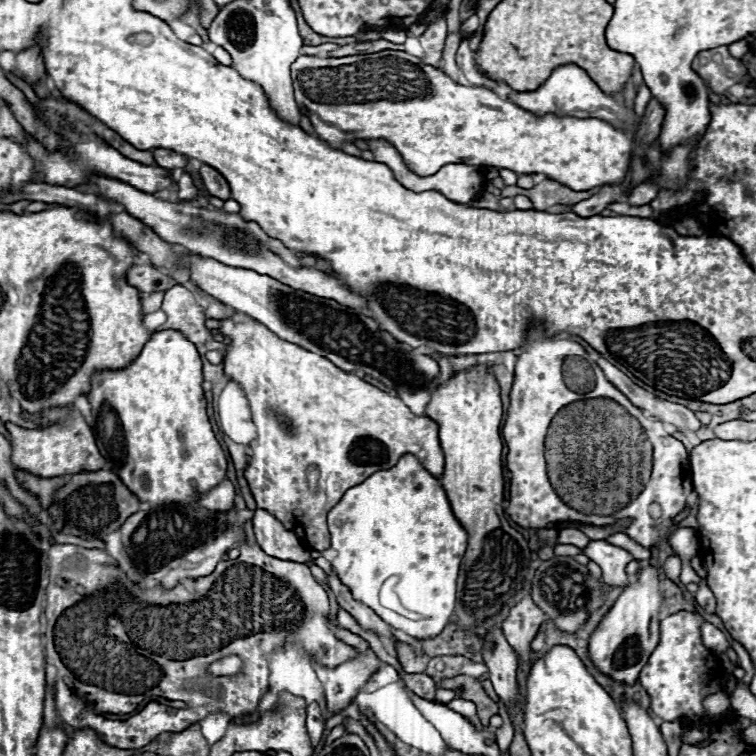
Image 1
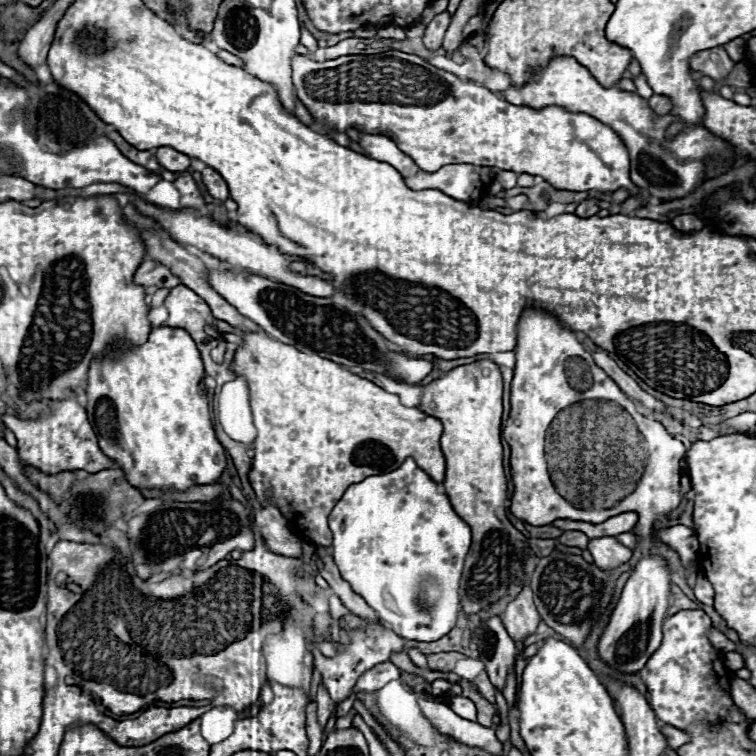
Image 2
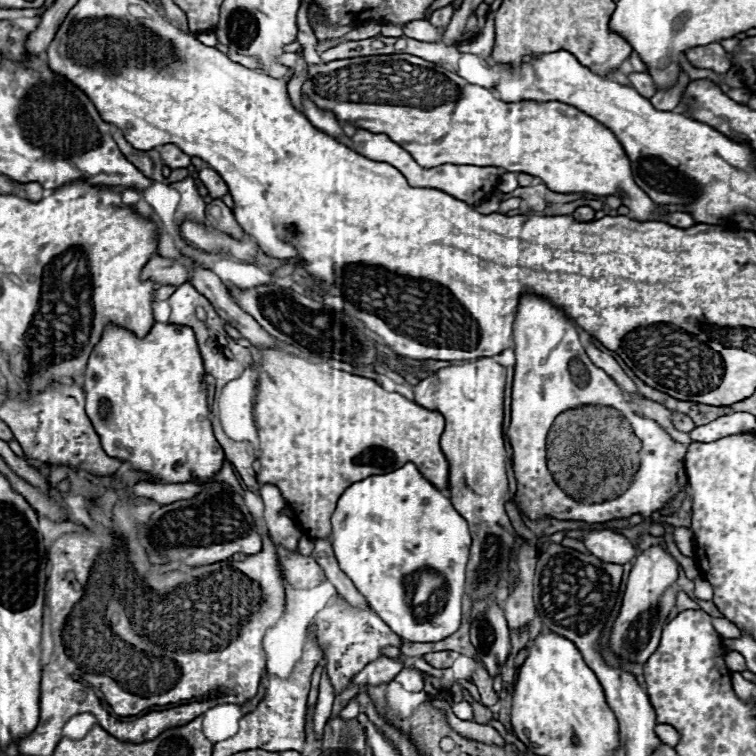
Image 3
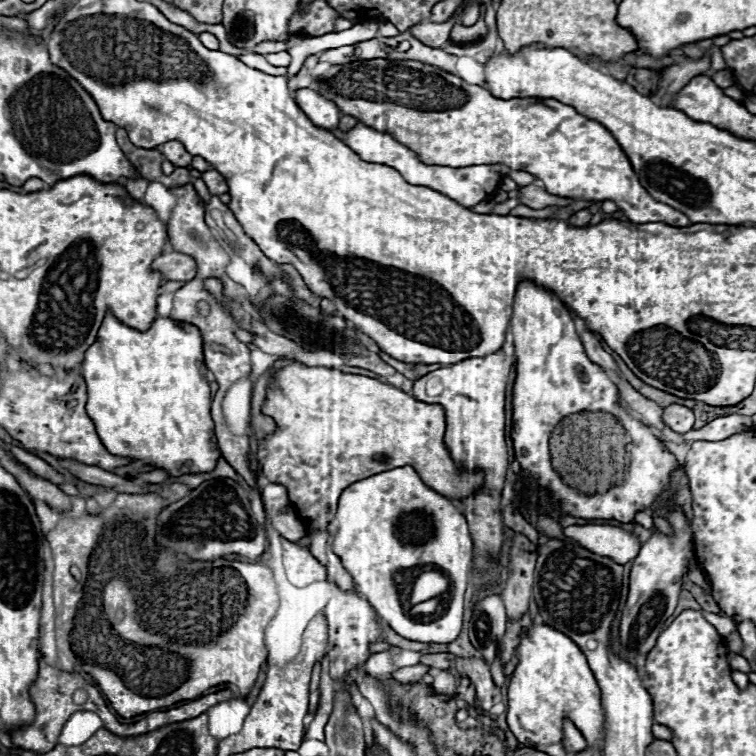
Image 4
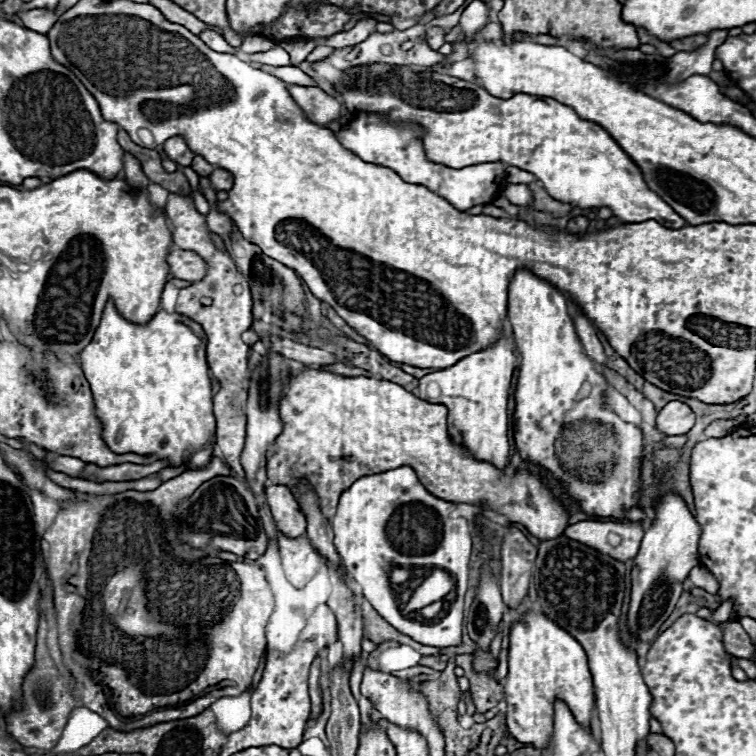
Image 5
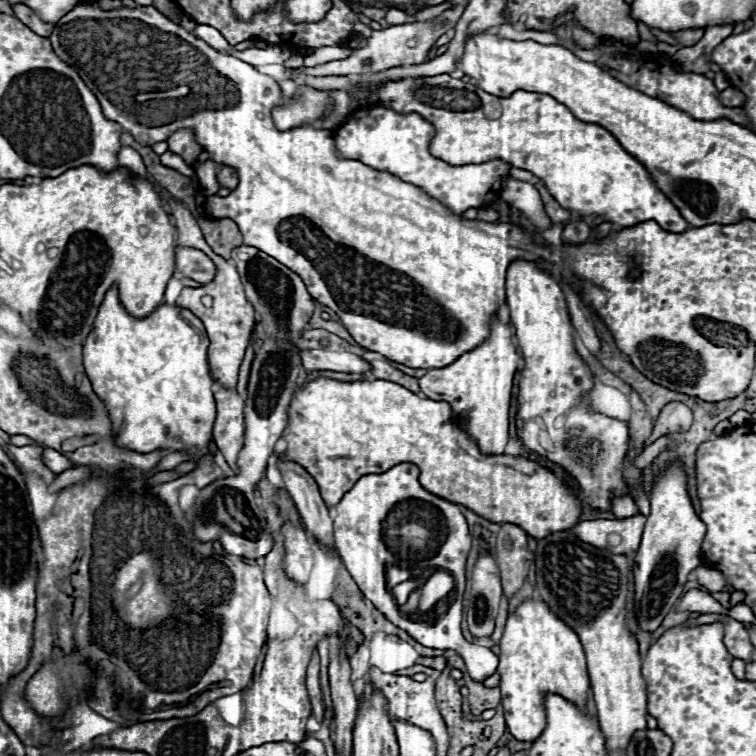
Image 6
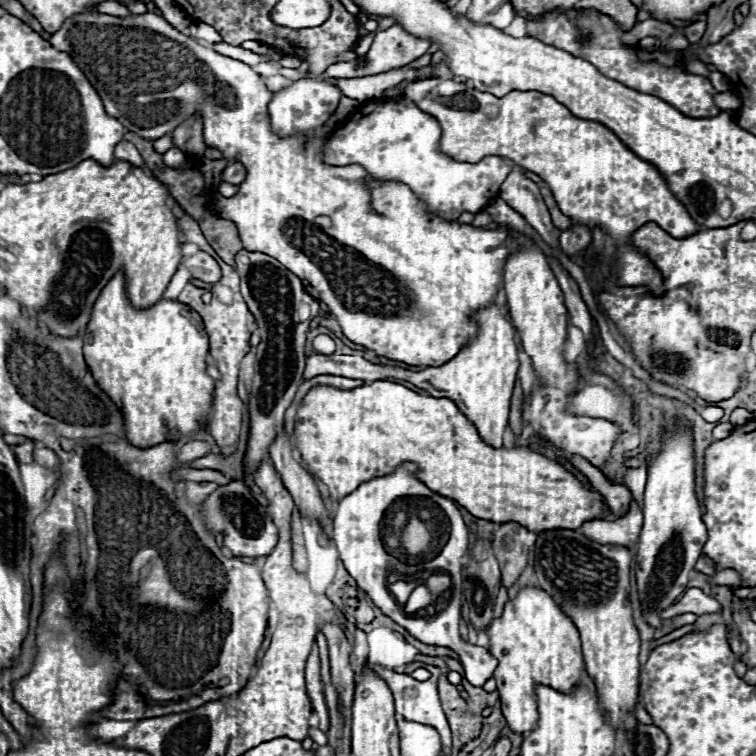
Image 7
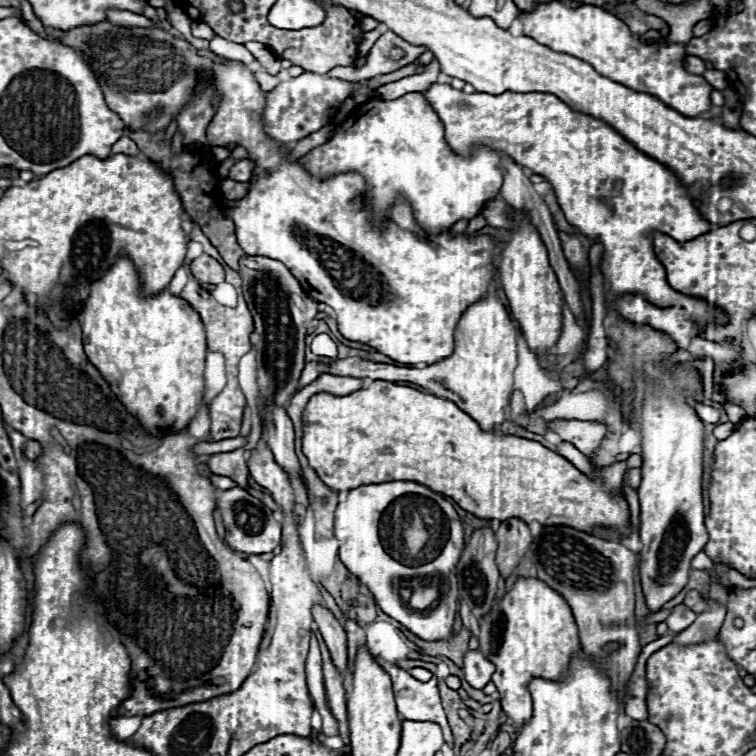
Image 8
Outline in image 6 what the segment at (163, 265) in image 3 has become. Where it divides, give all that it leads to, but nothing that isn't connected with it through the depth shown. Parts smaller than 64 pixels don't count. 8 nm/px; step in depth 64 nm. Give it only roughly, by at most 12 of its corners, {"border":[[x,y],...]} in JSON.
{"border":[[194,248],[176,252],[176,270],[208,284],[216,266]]}

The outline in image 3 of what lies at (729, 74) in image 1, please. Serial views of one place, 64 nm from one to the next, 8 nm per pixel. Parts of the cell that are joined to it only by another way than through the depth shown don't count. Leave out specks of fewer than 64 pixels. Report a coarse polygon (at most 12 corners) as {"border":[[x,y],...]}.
{"border":[[718,42],[686,50],[692,66],[726,74],[732,66]]}

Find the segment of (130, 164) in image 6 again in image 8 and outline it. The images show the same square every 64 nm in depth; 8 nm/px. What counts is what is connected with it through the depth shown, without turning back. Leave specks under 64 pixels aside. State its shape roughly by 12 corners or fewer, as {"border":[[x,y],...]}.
{"border":[[122,136],[114,146],[114,154],[138,154],[134,140]]}

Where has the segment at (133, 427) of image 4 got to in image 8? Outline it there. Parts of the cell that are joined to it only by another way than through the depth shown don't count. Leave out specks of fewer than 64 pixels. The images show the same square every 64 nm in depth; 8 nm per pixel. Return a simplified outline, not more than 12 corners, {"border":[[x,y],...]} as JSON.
{"border":[[118,256],[80,312],[88,360],[156,434],[204,400],[206,336]]}

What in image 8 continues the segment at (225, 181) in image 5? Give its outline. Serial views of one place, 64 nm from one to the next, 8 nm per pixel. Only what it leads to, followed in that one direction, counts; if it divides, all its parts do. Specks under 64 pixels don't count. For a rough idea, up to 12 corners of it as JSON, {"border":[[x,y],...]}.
{"border":[[240,160],[232,166],[228,178],[248,182],[254,160]]}

